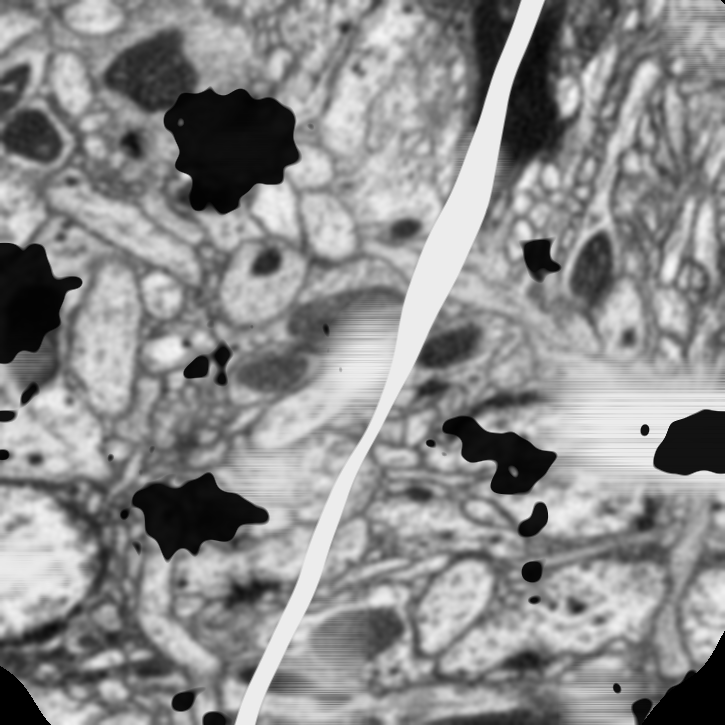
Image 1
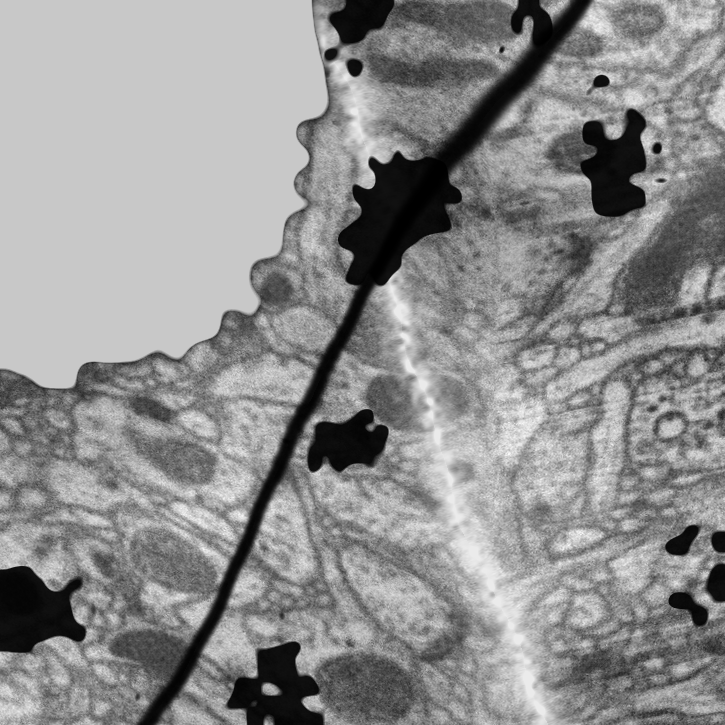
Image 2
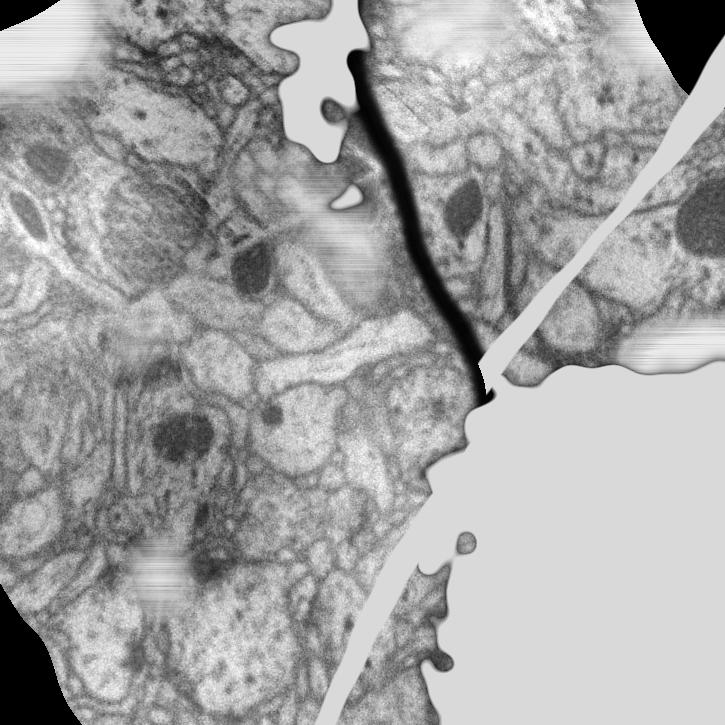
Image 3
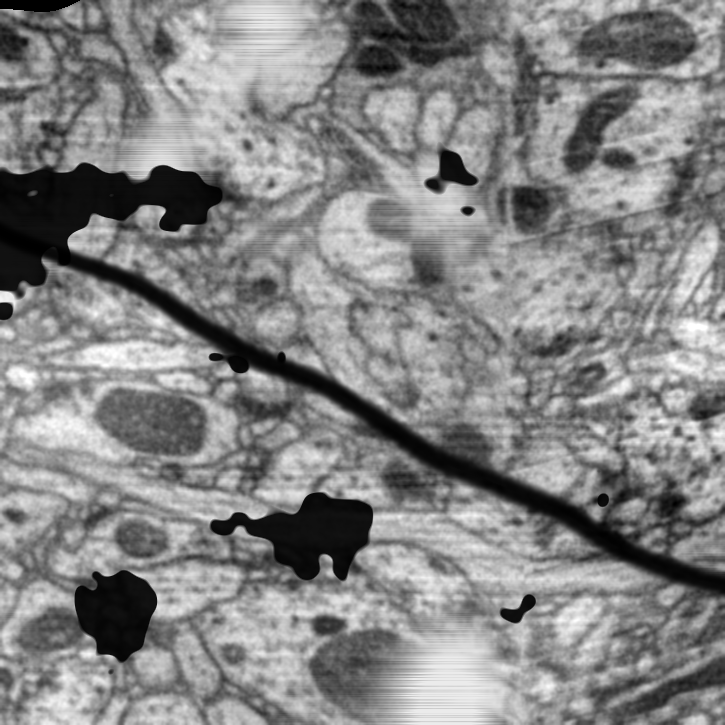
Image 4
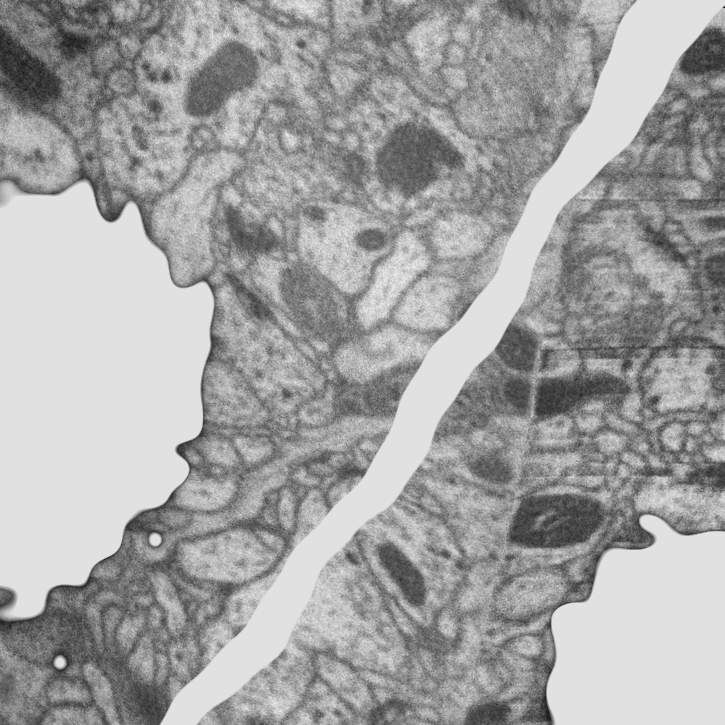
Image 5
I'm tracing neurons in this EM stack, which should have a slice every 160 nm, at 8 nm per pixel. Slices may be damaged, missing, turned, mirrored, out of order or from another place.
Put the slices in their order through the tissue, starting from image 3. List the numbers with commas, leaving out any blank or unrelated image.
3, 5, 1, 2, 4

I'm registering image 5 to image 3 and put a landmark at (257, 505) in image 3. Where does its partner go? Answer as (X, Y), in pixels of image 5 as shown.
(298, 171)

